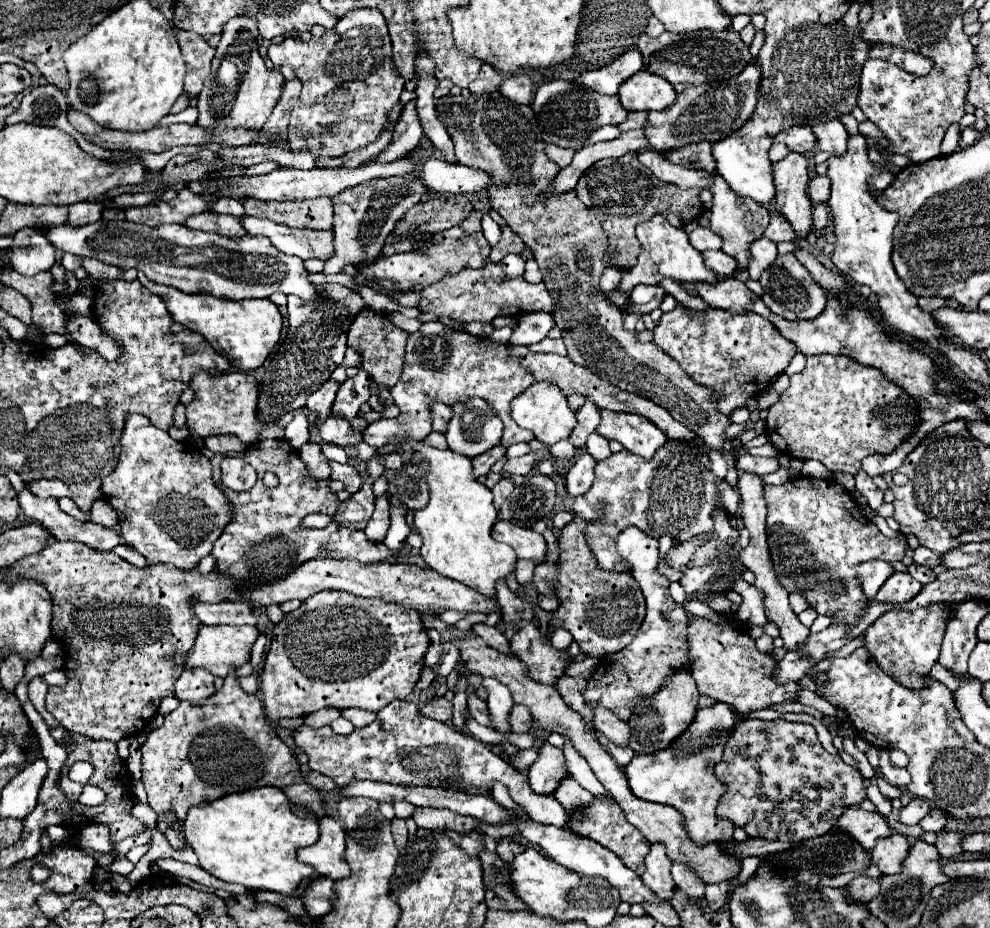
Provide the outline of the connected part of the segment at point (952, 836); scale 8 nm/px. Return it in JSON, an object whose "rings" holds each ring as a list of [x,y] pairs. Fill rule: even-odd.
{"rings":[[[943,830],[943,832],[937,834],[935,846],[937,846],[937,850],[943,858],[957,858],[963,852],[961,850],[961,838],[963,838],[963,834],[959,834],[959,832]]]}

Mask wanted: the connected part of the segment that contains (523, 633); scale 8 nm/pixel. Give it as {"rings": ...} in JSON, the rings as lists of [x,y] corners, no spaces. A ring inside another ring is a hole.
{"rings":[[[533,622],[515,632],[511,640],[511,652],[515,652],[515,656],[527,664],[529,676],[533,676],[537,682],[555,684],[555,680],[565,674],[563,652],[555,650]]]}

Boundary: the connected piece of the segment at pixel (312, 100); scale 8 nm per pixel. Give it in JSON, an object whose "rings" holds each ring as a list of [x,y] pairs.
{"rings":[[[361,8],[349,12],[335,24],[335,28],[325,30],[321,38],[311,38],[309,42],[283,40],[281,44],[271,44],[269,58],[277,66],[281,64],[293,66],[297,78],[303,82],[303,92],[291,112],[289,124],[291,152],[311,152],[313,156],[345,156],[351,150],[363,150],[367,144],[373,144],[385,130],[385,124],[389,122],[389,112],[399,100],[399,94],[403,92],[405,84],[397,68],[393,68],[387,22],[383,14],[377,12],[375,8]]]}

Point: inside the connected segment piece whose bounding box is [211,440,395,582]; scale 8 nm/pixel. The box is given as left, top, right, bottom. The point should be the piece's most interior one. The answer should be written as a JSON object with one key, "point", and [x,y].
{"point":[265,540]}

